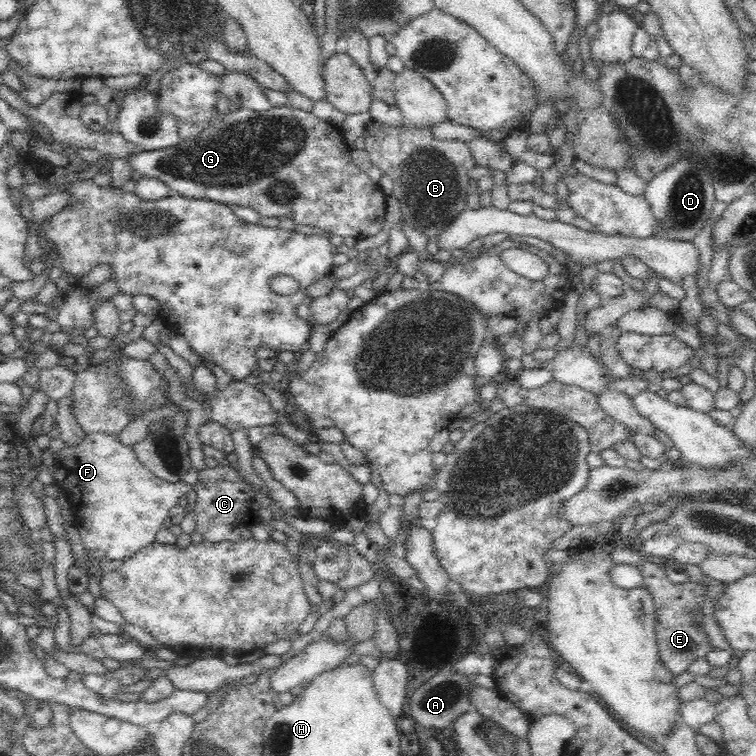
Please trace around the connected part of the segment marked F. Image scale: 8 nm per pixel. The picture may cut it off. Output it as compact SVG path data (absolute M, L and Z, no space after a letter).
M86 434L78 446L67 446L54 455L54 469L51 474L69 502L73 515L73 525L76 527L84 548L90 557L96 557L100 562L105 560L124 560L130 558L139 549L155 542L154 538L164 520L169 518L171 508L190 499L192 486L183 480L169 483L160 480L146 468L136 453L129 446L120 442L119 436L110 434Z

